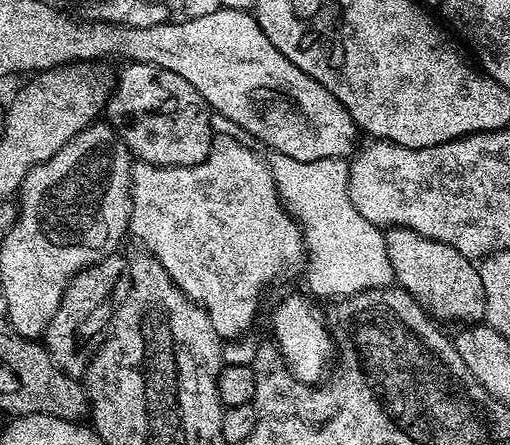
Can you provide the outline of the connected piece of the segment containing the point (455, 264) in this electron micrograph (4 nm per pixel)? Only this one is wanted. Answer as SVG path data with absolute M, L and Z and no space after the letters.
M391 227L385 232L388 257L392 261L392 269L397 286L407 291L435 320L463 319L466 325L474 325L485 320L485 295L483 282L480 281L475 260L464 257L452 245L444 245L440 241L432 241L423 235L417 235L407 227Z

